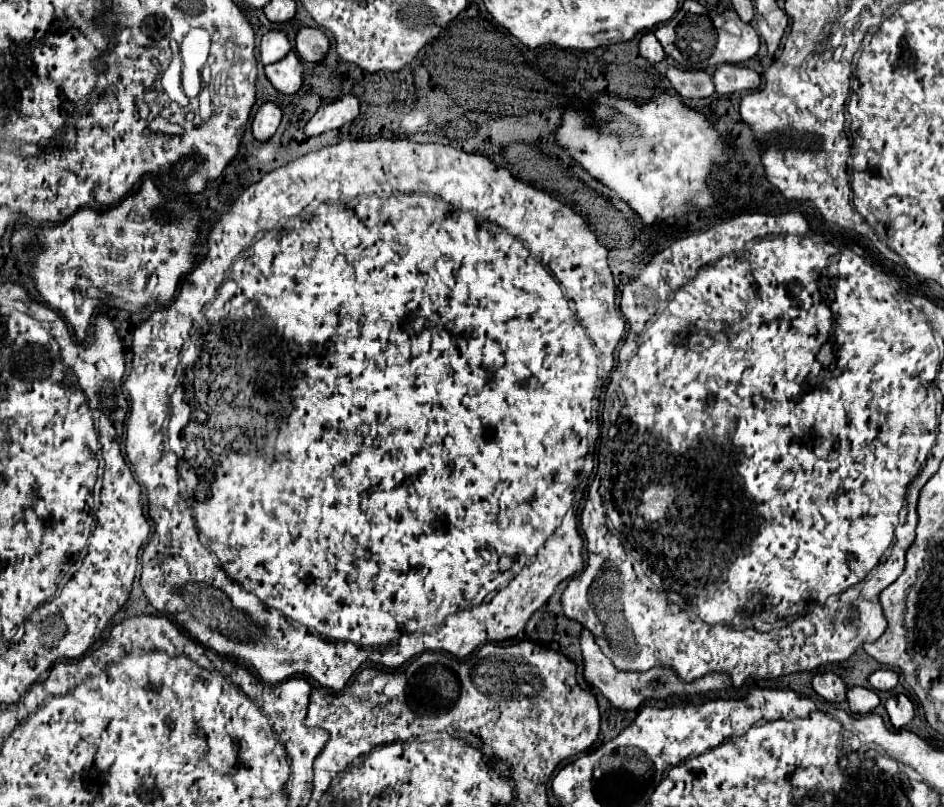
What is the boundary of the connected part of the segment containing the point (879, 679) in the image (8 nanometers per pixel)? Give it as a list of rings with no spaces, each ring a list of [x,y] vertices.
[[[879,669],[869,677],[869,683],[875,691],[891,691],[899,683],[899,675],[891,669]]]

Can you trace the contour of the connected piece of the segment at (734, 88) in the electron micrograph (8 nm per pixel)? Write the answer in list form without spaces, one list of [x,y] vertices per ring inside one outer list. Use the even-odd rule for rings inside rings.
[[[719,65],[717,71],[713,73],[713,83],[715,83],[715,91],[721,95],[727,93],[737,93],[743,89],[757,89],[761,83],[761,77],[745,67],[745,65]]]

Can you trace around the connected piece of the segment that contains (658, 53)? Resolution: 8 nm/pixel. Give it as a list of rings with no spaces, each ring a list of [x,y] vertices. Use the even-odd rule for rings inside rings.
[[[649,31],[641,37],[639,41],[639,53],[649,61],[649,63],[657,63],[661,59],[665,59],[665,51],[661,47],[661,43],[655,39],[655,35]]]

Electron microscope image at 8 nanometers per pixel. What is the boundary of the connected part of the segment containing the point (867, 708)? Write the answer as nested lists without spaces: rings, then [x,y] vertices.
[[[853,687],[853,689],[847,691],[847,703],[849,703],[853,713],[865,715],[865,713],[875,711],[875,707],[881,703],[881,699],[879,699],[879,695],[873,689]]]

